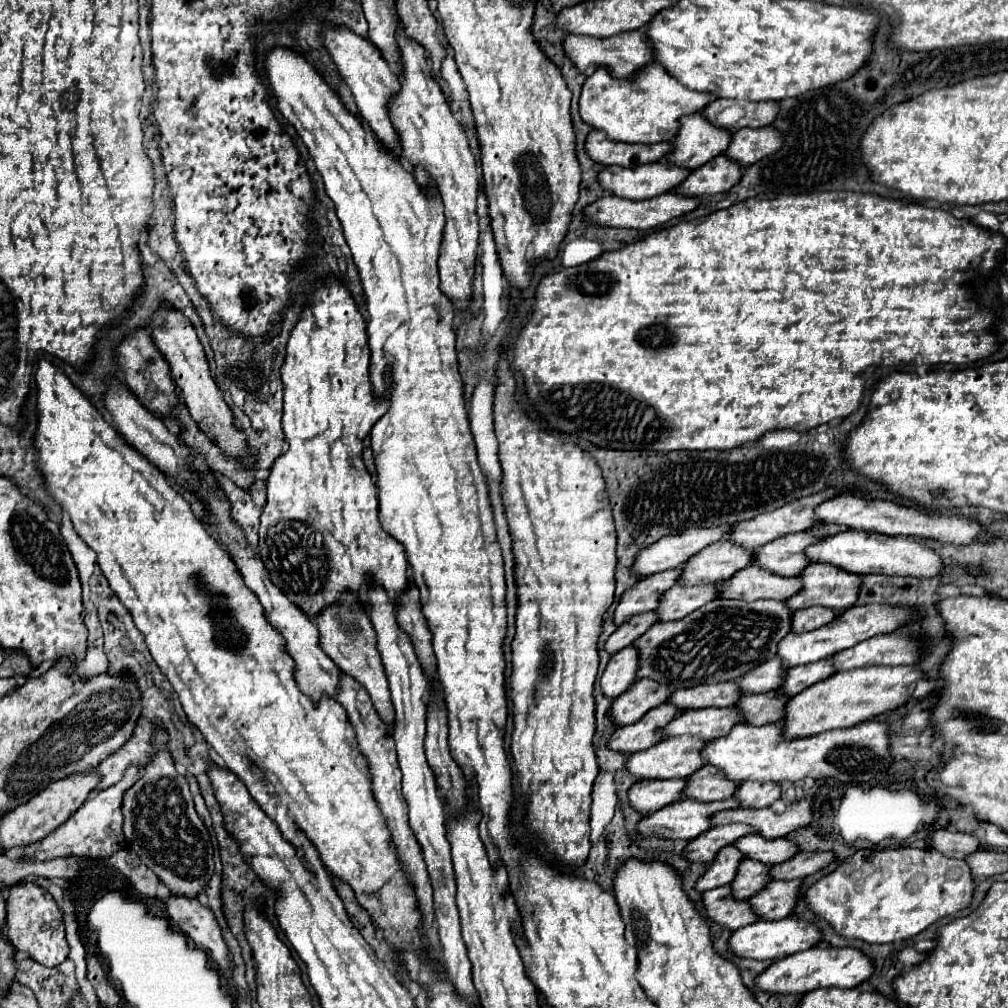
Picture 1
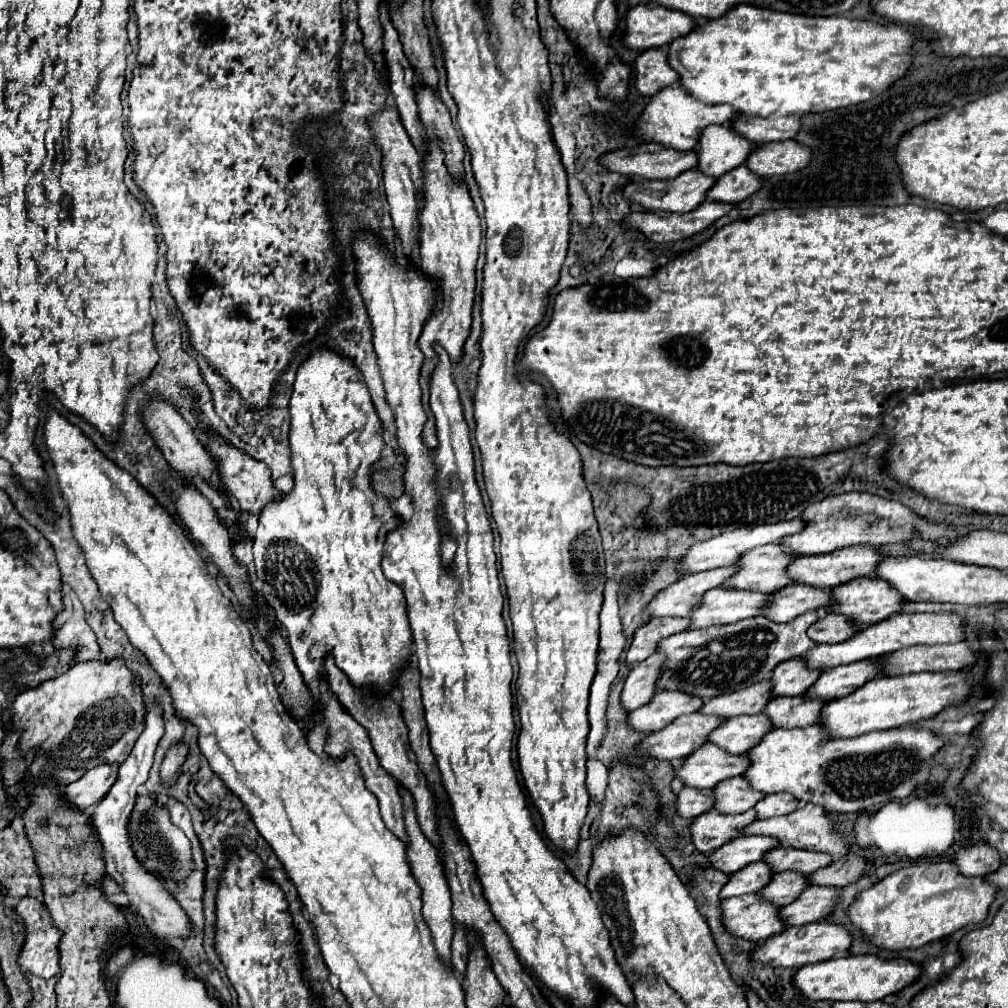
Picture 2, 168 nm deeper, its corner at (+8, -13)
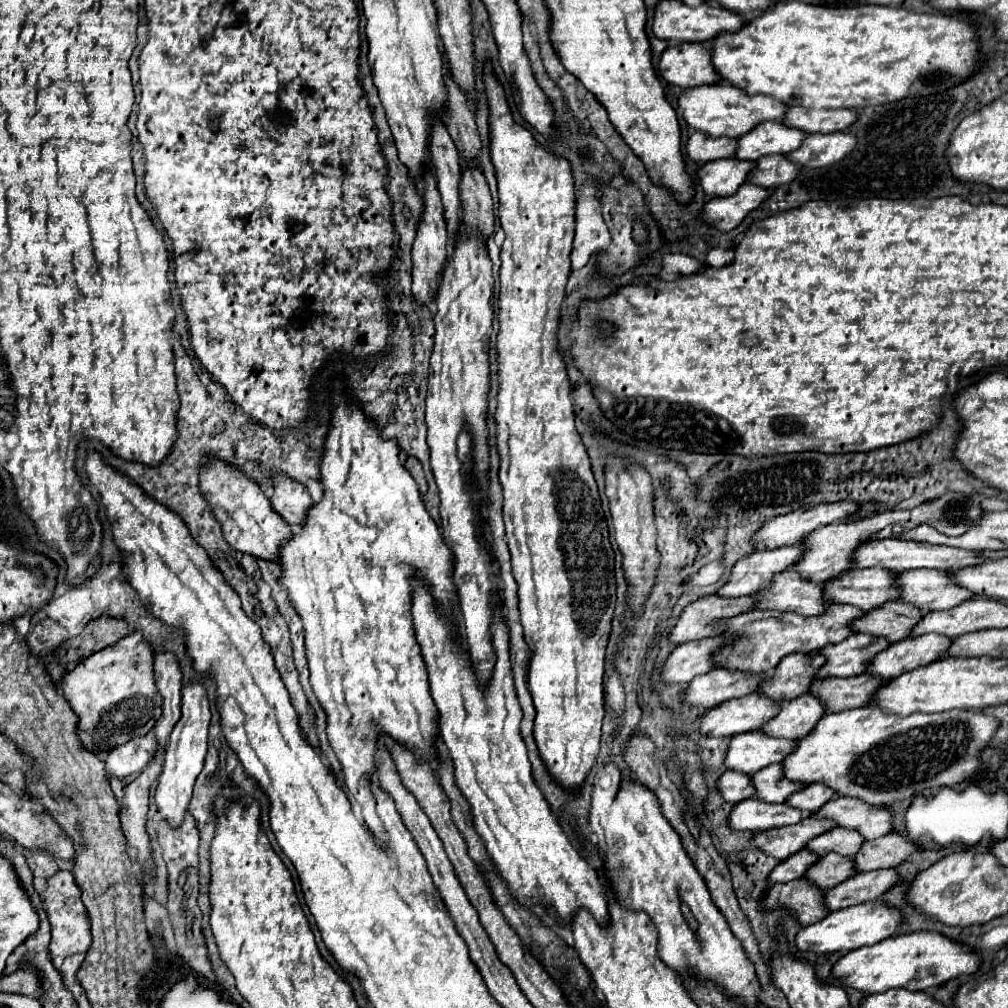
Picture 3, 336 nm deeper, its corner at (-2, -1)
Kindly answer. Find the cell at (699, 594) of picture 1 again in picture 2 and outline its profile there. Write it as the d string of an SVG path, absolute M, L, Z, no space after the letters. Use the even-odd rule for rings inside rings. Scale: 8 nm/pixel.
M718 587L718 591L706 591L706 599L702 599L702 607L698 611L690 611L690 629L702 629L720 623L734 623L746 617L760 615L760 607L766 603L768 595L738 591Z

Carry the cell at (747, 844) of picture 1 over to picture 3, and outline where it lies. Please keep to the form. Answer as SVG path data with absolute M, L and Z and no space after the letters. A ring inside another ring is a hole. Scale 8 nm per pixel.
M836 827L816 839L812 839L808 843L808 849L818 853L820 857L824 857L826 853L834 851L834 853L840 853L840 855L856 855L860 851L864 843L864 837L854 831L854 829L844 829L844 827Z

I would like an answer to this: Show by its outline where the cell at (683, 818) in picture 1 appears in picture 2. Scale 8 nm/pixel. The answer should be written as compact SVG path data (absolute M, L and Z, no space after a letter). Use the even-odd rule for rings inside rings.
M710 809L698 815L698 819L692 819L690 837L700 853L710 853L720 845L724 845L726 841L738 837L740 835L738 829L752 823L754 819L756 819L754 809L738 815L720 815L718 811Z

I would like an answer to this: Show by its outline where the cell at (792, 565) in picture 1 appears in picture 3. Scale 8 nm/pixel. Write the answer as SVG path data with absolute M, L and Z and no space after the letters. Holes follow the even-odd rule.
M876 539L876 541L868 541L864 545L860 545L854 551L854 563L860 569L866 567L876 567L882 565L886 569L892 571L908 571L908 569L964 569L964 567L972 567L976 563L982 563L982 557L974 551L964 551L964 549L956 549L956 547L946 547L946 545L932 545L932 543L918 543L918 541L902 541L902 539Z

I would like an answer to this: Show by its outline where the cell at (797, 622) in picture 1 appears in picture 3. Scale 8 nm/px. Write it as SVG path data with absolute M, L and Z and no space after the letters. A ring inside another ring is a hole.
M888 601L878 609L872 609L862 619L858 619L852 629L856 633L870 633L890 637L892 643L910 637L908 631L916 627L922 611L918 607L908 607L908 603Z

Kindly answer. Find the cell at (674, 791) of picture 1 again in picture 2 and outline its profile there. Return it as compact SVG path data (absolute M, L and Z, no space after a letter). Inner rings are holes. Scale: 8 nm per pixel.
M682 787L680 793L676 793L676 813L686 819L694 819L700 813L710 811L714 805L712 789L692 789L692 787Z

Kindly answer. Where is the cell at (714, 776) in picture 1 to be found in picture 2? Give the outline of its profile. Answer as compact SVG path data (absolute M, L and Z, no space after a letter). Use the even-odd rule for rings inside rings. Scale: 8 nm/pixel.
M734 777L714 787L714 809L720 813L742 813L752 809L764 795L750 789L746 779Z

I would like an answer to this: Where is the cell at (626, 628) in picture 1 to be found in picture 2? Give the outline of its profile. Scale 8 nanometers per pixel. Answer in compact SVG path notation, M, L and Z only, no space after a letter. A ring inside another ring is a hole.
M680 617L650 619L650 623L644 623L634 633L630 649L626 651L626 663L634 665L638 661L644 661L646 657L650 657L656 651L656 645L660 639L664 639L672 633L680 633L684 629L688 629L688 617L684 617L684 619L680 619Z

